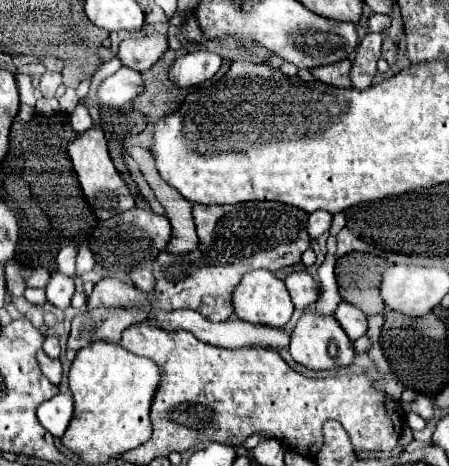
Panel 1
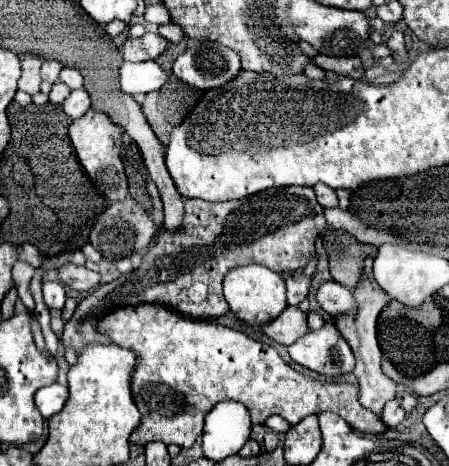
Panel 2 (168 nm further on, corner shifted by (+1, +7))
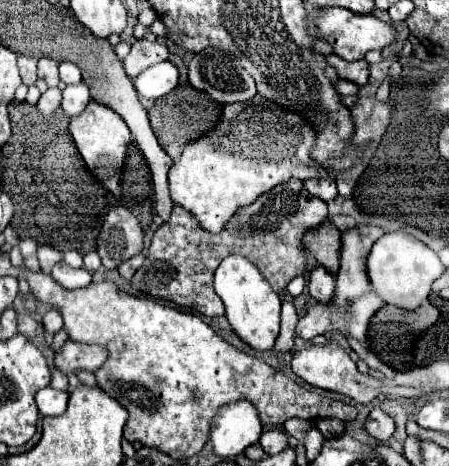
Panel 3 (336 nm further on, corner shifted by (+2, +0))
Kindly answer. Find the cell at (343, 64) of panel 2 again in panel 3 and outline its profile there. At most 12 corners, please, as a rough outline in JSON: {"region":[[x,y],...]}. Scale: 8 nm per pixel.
{"region":[[335,53],[327,63],[341,79],[367,85],[369,63],[365,59],[345,61]]}

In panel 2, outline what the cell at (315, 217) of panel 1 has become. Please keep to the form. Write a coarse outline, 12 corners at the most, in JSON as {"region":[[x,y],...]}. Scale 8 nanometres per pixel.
{"region":[[316,184],[314,192],[322,208],[338,206],[336,192],[324,184]]}

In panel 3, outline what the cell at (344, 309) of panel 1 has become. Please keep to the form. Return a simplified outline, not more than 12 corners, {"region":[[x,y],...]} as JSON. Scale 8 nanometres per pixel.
{"region":[[321,265],[309,275],[309,295],[321,303],[335,295],[335,277]]}

